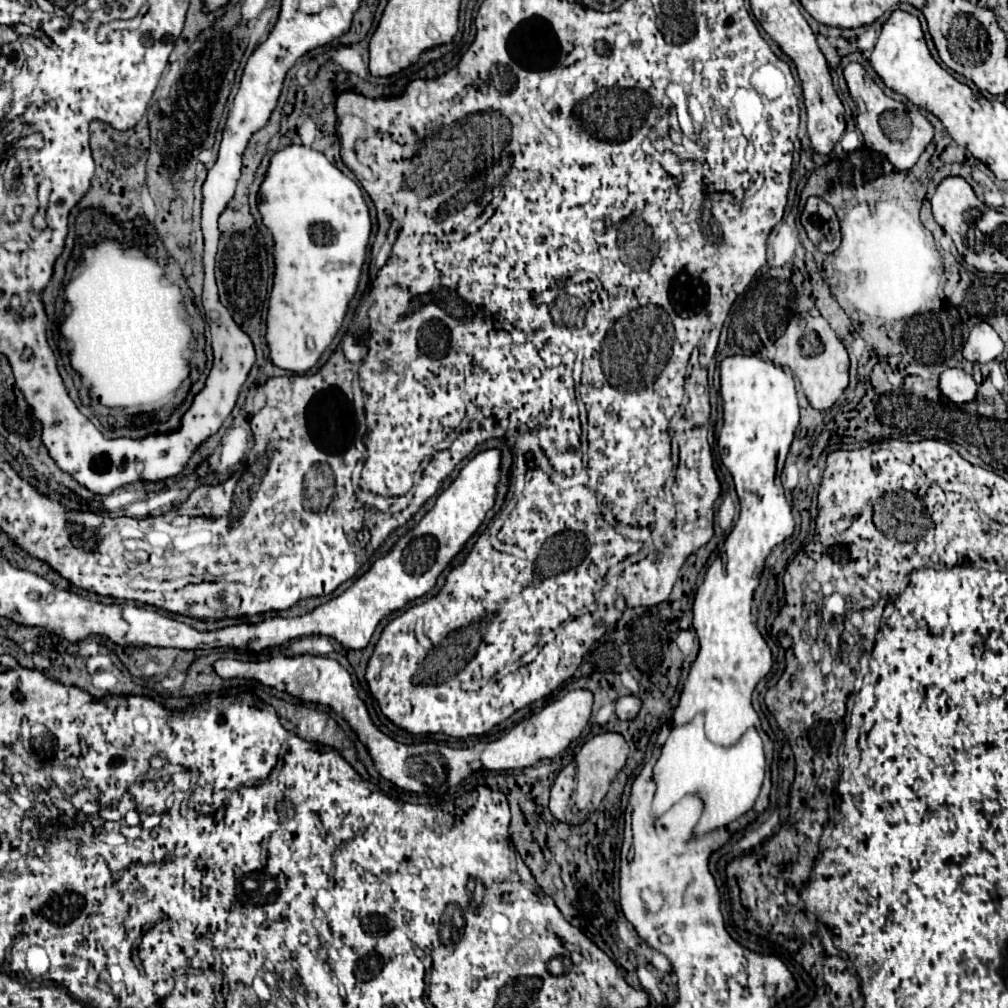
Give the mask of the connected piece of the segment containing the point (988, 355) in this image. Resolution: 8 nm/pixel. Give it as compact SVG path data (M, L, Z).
M978 322L970 332L962 348L962 354L970 362L986 364L994 360L996 356L1000 356L1002 350L1004 350L1004 342L996 334L996 330L988 322Z

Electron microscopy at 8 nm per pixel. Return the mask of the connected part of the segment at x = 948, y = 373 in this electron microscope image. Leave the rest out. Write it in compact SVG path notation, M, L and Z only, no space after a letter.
M946 368L940 374L940 394L954 404L974 402L978 396L978 384L962 368Z

